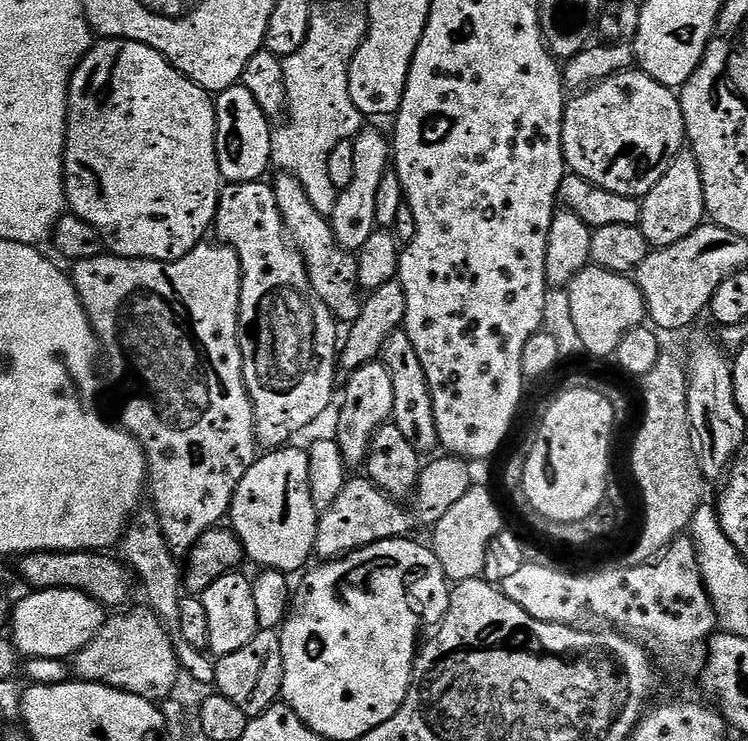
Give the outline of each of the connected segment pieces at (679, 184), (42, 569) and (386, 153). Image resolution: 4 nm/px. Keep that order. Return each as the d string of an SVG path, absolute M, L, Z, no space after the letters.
M681 150L670 162L666 174L658 178L658 186L640 200L640 223L638 227L646 238L649 249L674 246L682 242L700 225L705 223L704 187L696 155L690 150Z
M100 550L90 552L25 552L18 560L20 576L29 584L27 586L29 589L65 588L66 590L78 590L97 600L99 604L104 605L105 609L116 610L127 605L124 603L128 600L128 576L130 580L130 572L121 561L120 565L114 557L108 555L112 554L105 554Z
M368 126L354 137L352 144L354 148L354 178L348 188L337 195L330 223L338 246L346 252L356 254L378 229L376 193L378 186L382 183L382 178L390 171L390 140L389 137L387 140L378 129Z

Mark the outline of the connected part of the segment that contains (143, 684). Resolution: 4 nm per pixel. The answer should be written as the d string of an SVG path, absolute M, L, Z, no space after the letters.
M147 606L133 612L120 610L105 619L102 630L90 638L86 646L74 657L74 672L81 681L89 684L105 684L153 702L163 702L182 680L182 669L172 639L162 621Z

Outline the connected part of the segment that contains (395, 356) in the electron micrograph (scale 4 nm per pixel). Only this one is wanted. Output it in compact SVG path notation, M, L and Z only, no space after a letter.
M397 330L388 335L388 340L382 347L382 363L390 370L390 380L394 382L394 423L398 430L402 430L402 434L406 434L417 452L427 454L438 444L432 391L428 385L426 370L422 370L422 362L418 362L418 350L414 350L414 342L410 342L407 332Z

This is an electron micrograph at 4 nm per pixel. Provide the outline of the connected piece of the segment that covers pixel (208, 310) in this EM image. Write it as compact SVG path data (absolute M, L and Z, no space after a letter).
M201 242L197 244L194 250L190 250L190 254L186 254L182 258L177 260L128 260L125 256L114 256L111 254L101 254L94 258L86 258L85 260L75 261L71 265L70 275L72 277L72 284L76 287L76 293L78 298L82 302L82 306L86 310L88 320L92 324L92 329L96 331L96 338L100 341L100 347L103 355L108 355L108 368L112 371L112 384L116 387L116 392L120 395L120 400L124 403L124 409L121 410L120 416L122 421L122 427L125 432L129 432L133 438L144 447L144 456L148 460L148 475L150 477L150 496L154 501L154 507L158 518L160 519L160 525L164 531L164 537L166 542L170 546L170 550L177 558L187 557L192 547L198 542L200 538L211 528L217 527L222 520L229 515L229 508L232 502L232 496L235 491L238 490L238 484L242 482L243 475L250 470L251 466L258 459L258 445L256 442L256 419L254 418L254 410L252 409L252 400L248 396L248 391L244 385L244 363L242 362L242 350L240 349L240 333L238 331L238 325L240 322L240 259L235 250L229 245L211 242Z

